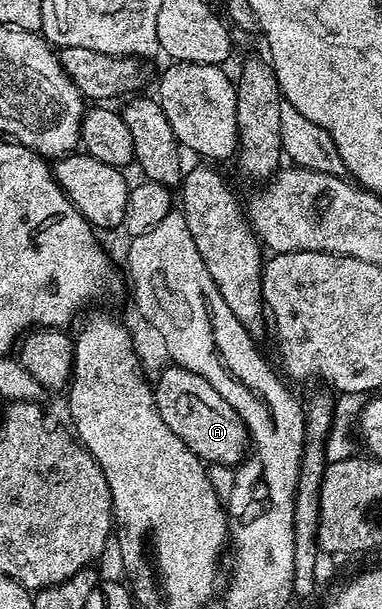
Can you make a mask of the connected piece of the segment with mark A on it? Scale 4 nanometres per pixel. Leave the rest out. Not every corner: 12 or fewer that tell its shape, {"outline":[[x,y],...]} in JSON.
{"outline":[[168,366],[156,409],[199,460],[236,466],[248,427],[206,378]]}

